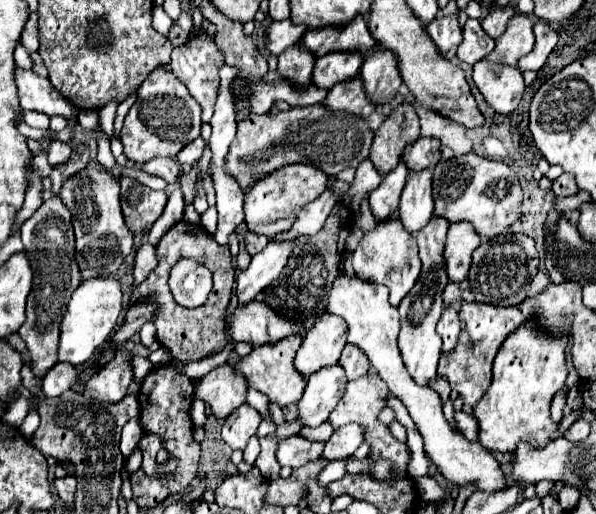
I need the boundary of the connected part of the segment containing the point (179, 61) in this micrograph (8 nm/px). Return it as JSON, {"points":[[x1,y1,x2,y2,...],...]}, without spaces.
{"points":[[203,32,195,40,183,44,179,48,173,48,169,64,173,68,173,74,187,86,191,96,201,104,201,108,203,108,203,122,209,122,211,116,213,116,213,108,215,108,215,100,217,100,217,88,219,88,219,74,217,74,217,70,223,64,223,54,215,46,215,42,209,40,207,34]]}

